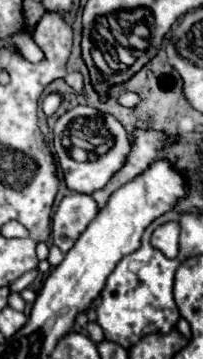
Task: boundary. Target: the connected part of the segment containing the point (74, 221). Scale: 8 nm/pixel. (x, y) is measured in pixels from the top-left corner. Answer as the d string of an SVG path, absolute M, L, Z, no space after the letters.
M71 193L67 195L53 215L53 241L55 245L67 253L79 235L85 231L89 221L97 215L99 207L91 195Z

